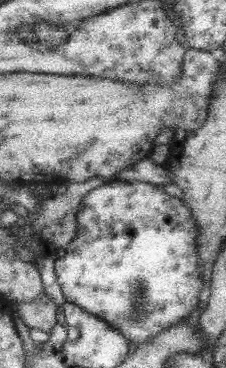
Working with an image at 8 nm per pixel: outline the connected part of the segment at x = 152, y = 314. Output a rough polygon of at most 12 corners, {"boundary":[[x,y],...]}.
{"boundary":[[148,182],[83,198],[67,302],[135,347],[197,317],[190,207]]}

